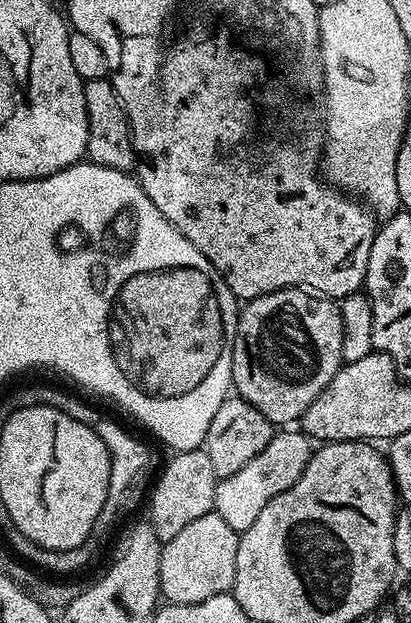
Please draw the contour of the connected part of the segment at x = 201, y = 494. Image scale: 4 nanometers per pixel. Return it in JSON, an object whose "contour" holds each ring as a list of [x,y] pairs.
{"contour":[[[203,449],[178,451],[171,457],[173,459],[161,469],[156,484],[151,484],[150,494],[146,499],[147,518],[154,533],[162,541],[173,539],[181,529],[190,525],[190,521],[198,521],[198,517],[213,514],[214,493],[218,482],[214,465],[210,465],[210,457]]]}

